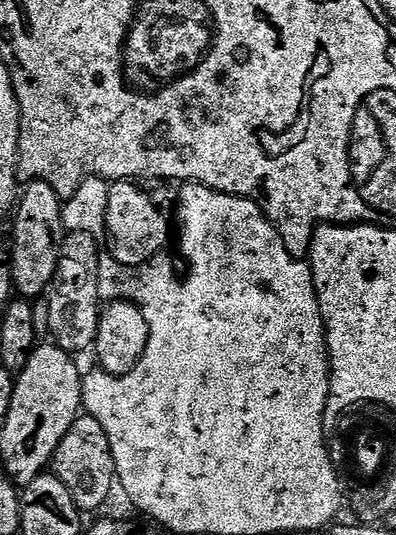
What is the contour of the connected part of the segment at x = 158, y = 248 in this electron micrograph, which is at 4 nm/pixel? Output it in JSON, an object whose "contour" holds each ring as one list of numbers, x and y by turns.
{"contour":[[116,181,109,187,106,199,106,229,112,241,111,260,124,268,140,268,153,257,159,256,170,239,170,225,159,207,152,201,151,197,144,193,139,184,130,181]]}

